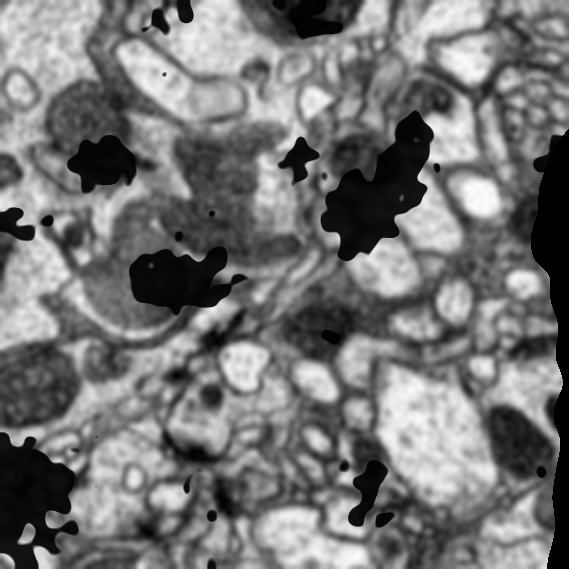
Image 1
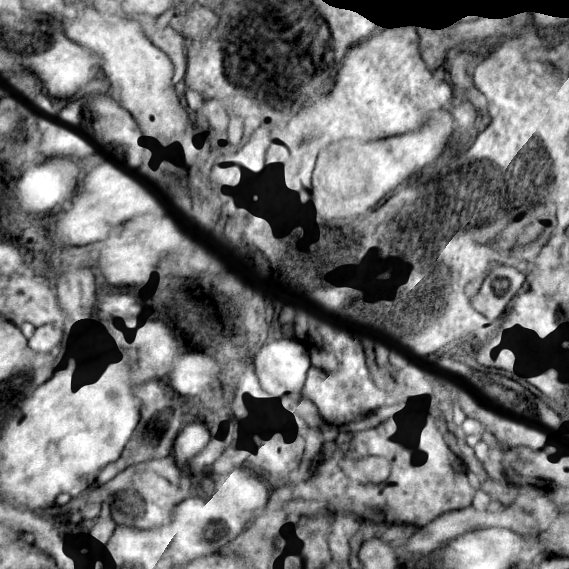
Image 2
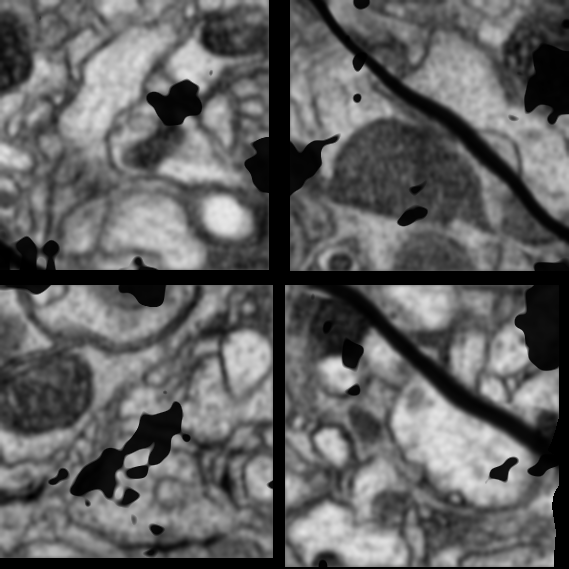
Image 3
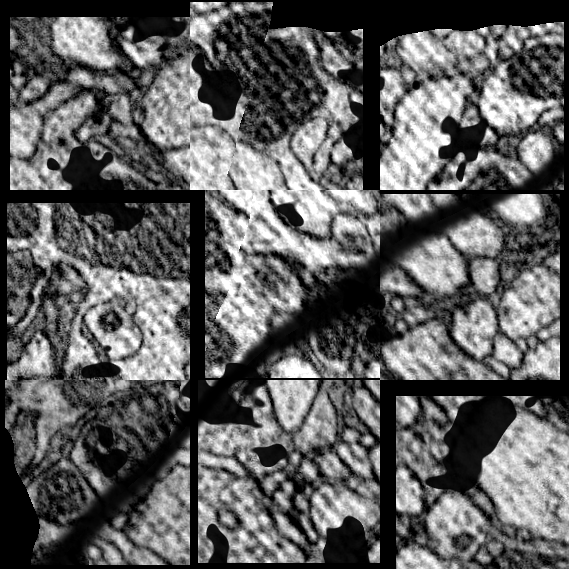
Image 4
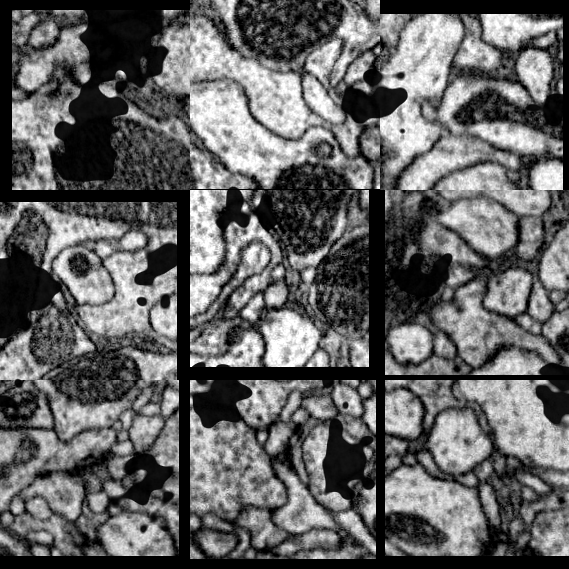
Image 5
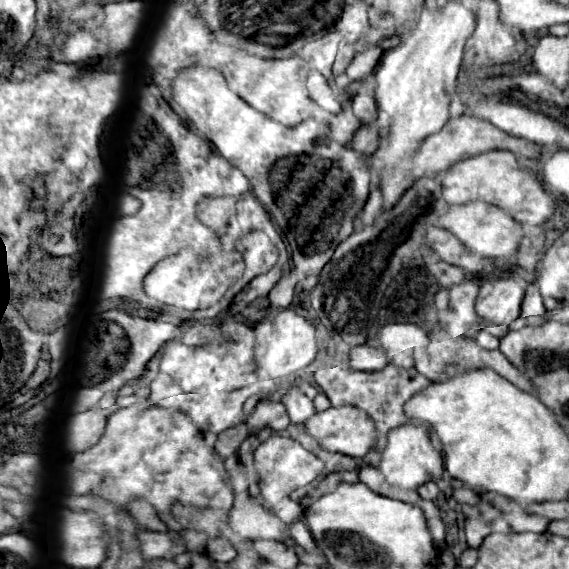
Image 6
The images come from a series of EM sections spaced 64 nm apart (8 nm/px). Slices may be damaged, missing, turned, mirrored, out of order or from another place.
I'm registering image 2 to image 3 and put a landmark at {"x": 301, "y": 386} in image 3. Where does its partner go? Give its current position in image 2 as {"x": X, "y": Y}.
{"x": 225, "y": 387}

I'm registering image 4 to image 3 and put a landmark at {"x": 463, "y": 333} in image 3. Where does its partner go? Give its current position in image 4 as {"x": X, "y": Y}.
{"x": 466, "y": 299}

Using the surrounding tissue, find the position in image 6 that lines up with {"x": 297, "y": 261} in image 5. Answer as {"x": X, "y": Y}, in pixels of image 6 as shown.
{"x": 302, "y": 263}

